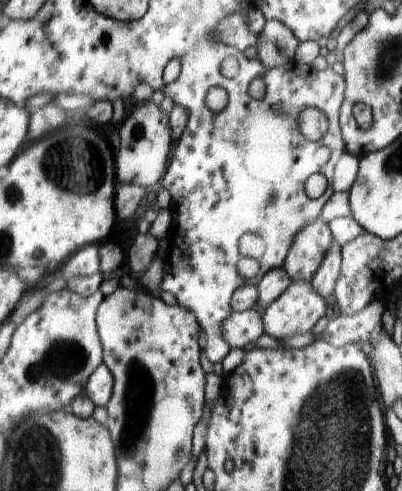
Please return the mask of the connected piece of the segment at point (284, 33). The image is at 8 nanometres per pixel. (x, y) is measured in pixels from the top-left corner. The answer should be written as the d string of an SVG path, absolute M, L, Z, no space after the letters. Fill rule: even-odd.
M267 20L258 35L257 46L252 53L265 69L274 69L295 57L298 39L288 26L275 20Z

